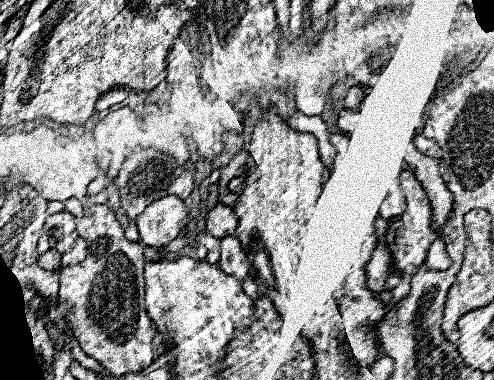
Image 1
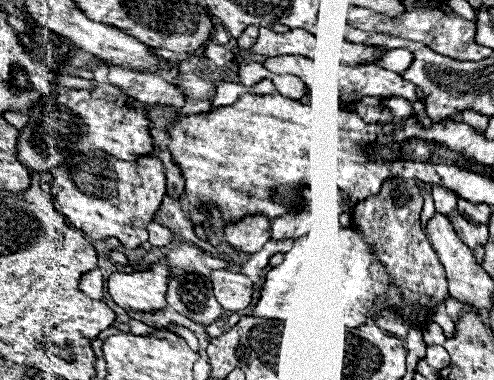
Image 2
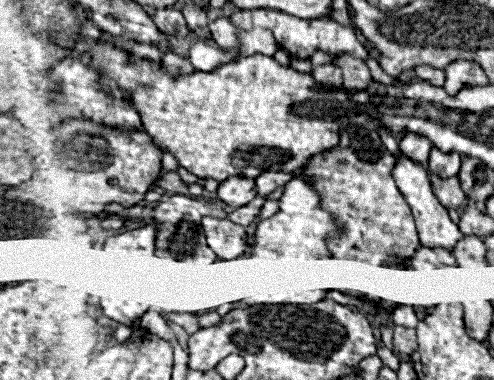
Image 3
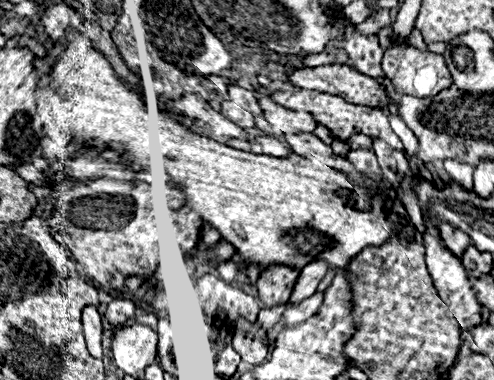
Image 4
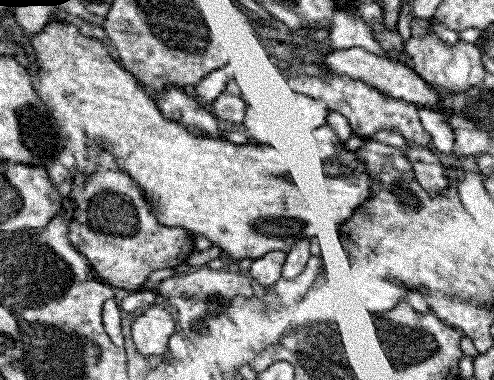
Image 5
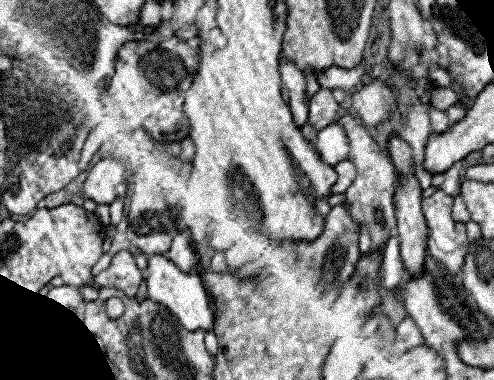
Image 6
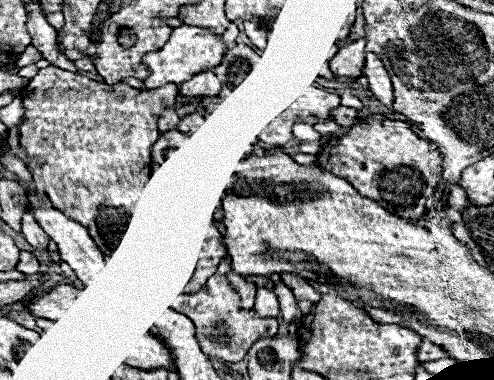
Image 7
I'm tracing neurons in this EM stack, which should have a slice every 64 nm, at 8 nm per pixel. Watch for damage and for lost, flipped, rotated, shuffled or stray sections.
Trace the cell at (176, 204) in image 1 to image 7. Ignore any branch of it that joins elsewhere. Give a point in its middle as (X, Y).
(204, 82)

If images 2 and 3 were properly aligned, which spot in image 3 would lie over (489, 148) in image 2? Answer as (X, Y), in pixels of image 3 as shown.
(455, 96)

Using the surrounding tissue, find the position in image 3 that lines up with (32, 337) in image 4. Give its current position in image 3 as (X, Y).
(20, 327)

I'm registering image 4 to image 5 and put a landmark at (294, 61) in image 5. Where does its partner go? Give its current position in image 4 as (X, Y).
(277, 78)

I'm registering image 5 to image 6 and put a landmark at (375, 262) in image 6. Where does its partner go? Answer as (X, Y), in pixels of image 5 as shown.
(428, 151)

